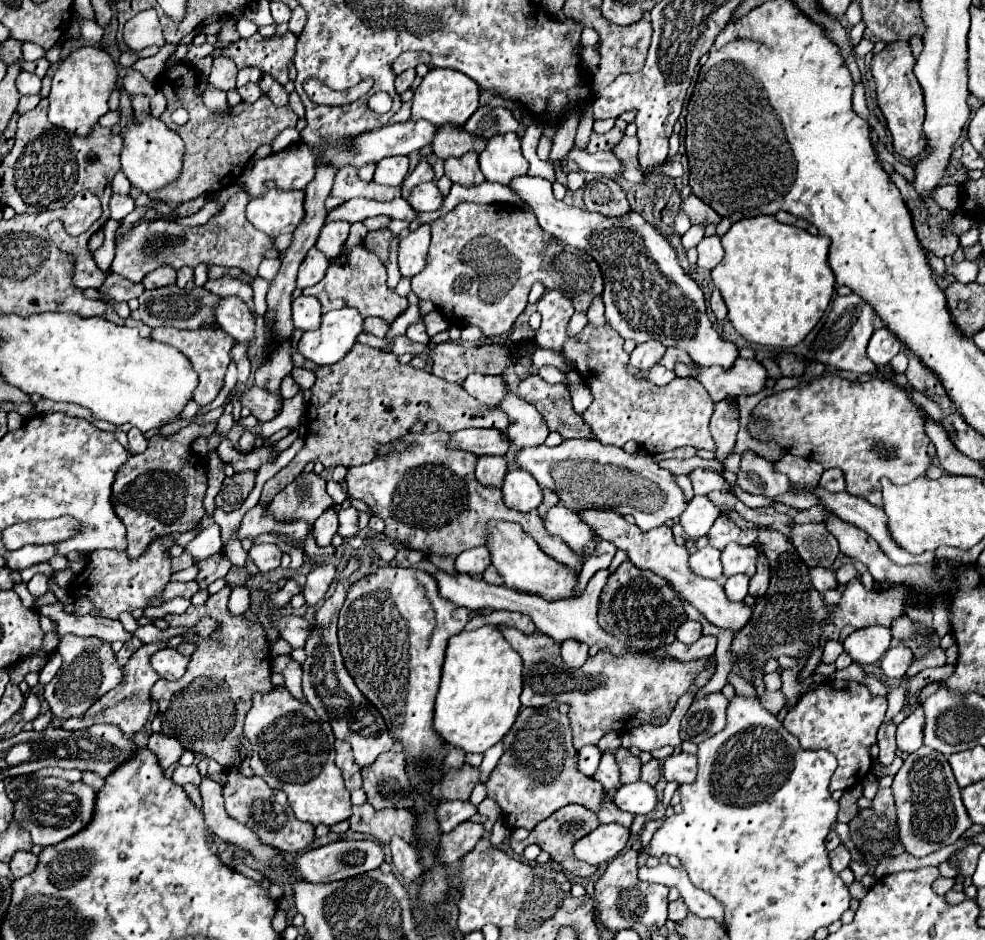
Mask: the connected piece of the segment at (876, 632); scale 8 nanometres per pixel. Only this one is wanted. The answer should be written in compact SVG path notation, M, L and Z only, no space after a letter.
M876 624L852 632L844 640L844 650L854 658L854 662L866 666L880 660L880 656L890 648L890 640L890 630Z

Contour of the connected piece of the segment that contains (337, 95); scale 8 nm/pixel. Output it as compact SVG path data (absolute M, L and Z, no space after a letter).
M308 78L304 82L304 90L308 94L308 98L316 104L328 104L328 106L342 106L342 104L350 104L354 100L358 100L358 94L366 94L370 90L372 82L370 80L364 80L362 84L356 84L348 90L342 90L342 92L336 92L336 90L330 90L326 84L322 84L318 78Z

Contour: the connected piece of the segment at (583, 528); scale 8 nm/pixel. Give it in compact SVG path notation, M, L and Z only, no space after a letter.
M558 504L546 512L542 522L550 534L560 536L574 552L582 556L590 556L594 552L596 542L592 538L592 528L588 528L588 524L582 522L574 510Z

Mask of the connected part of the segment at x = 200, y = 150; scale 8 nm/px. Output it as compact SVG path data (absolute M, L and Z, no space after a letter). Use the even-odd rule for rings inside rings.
M172 56L168 58L166 72L158 80L158 88L168 98L168 106L160 118L172 130L176 130L180 134L180 138L186 142L186 154L184 154L184 164L182 164L182 172L180 172L178 180L172 186L150 192L148 196L152 200L180 204L180 202L188 202L192 198L198 198L202 194L216 194L216 192L224 190L226 186L234 184L240 178L248 160L254 156L254 152L260 144L272 144L272 140L284 128L292 128L298 122L298 116L288 106L274 106L270 102L270 98L264 94L254 104L242 102L236 108L230 108L228 114L218 116L204 106L200 96L194 94L196 82L198 82L198 74L192 66L182 64L182 62L174 62ZM180 106L186 108L190 114L190 120L184 126L176 126L170 120L170 114Z

